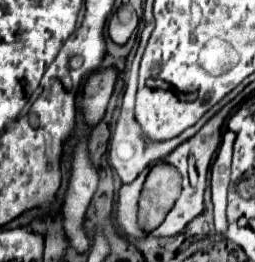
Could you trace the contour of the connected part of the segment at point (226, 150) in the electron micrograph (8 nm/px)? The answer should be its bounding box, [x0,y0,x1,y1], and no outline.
[211,132,235,232]

